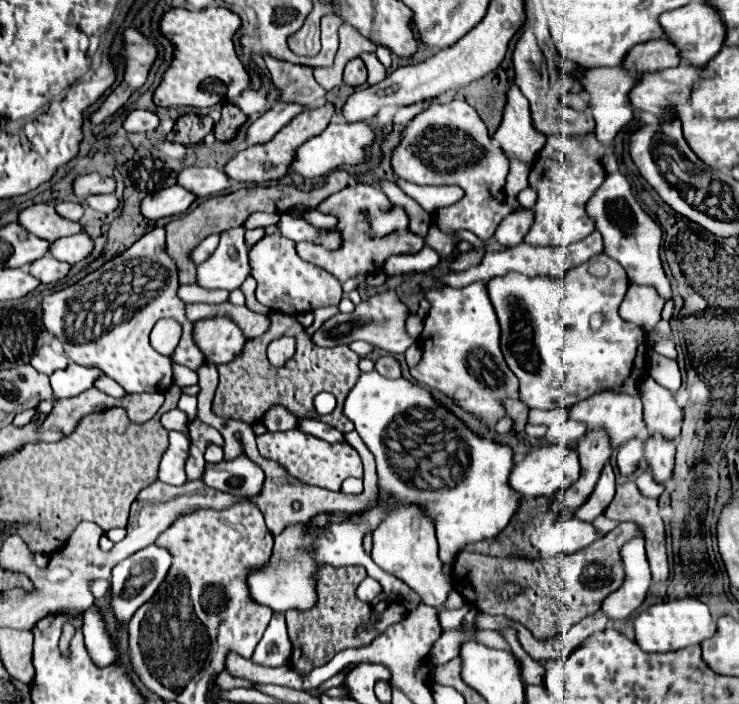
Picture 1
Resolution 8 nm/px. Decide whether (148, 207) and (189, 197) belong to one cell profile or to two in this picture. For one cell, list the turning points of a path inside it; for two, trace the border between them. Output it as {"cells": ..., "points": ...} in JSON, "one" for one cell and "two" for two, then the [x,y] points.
{"cells":"one","points":[[186,200]]}

